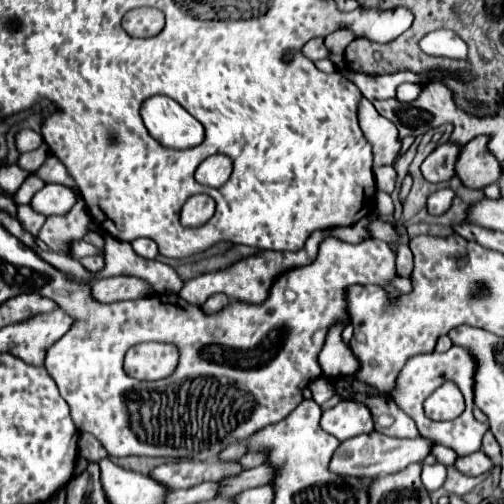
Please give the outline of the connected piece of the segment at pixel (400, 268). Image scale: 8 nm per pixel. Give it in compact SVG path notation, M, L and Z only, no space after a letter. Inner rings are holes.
M402 244L397 248L395 262L397 274L403 277L410 277L414 268L414 260L408 244Z

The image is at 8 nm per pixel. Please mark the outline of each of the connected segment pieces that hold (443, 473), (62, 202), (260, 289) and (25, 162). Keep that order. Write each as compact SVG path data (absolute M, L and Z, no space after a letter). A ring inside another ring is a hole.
M435 462L433 466L423 466L423 484L429 492L439 490L447 478L447 466L441 462Z
M45 184L33 196L30 205L33 210L48 217L67 214L75 202L77 202L77 194L71 188L59 184Z
M317 230L307 242L305 242L305 248L297 250L297 252L261 252L257 256L249 256L237 264L233 264L231 268L227 270L221 270L221 272L213 272L213 274L205 274L205 276L199 276L199 278L193 278L189 280L183 290L179 292L179 296L183 300L187 300L189 304L195 304L195 306L201 306L209 296L213 294L227 294L231 300L237 300L237 302L255 302L255 304L261 304L265 302L265 298L269 296L269 290L271 290L271 284L275 282L275 278L291 268L299 268L299 266L307 266L315 260L317 256L317 246L319 242L325 238L325 232L323 230Z
M43 144L39 150L29 152L29 154L22 154L19 156L17 164L27 172L34 173L43 164L47 157L47 146Z

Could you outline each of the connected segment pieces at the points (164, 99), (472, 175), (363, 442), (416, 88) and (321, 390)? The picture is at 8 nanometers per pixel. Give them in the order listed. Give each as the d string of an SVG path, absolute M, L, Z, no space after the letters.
M151 96L140 109L149 134L163 146L187 149L204 140L204 127L169 96Z
M477 136L463 146L463 154L459 156L457 176L469 188L485 188L501 176L499 160L489 152L487 142L487 136Z
M371 432L371 434L361 434L349 440L343 440L337 450L333 452L331 460L329 460L329 470L337 476L353 476L353 478L377 478L377 476L385 476L385 474L395 474L399 470L403 470L405 466L409 466L411 462L421 462L433 448L433 442L429 438L391 438L391 436L383 436L379 432Z
M401 84L399 90L397 90L397 98L401 102L413 102L419 94L421 94L421 86L419 84Z
M325 377L310 383L309 388L312 392L312 399L318 405L324 404L326 401L336 395L332 382Z

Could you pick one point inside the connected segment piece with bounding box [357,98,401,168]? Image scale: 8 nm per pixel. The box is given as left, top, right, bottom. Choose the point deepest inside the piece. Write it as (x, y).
(380, 133)

